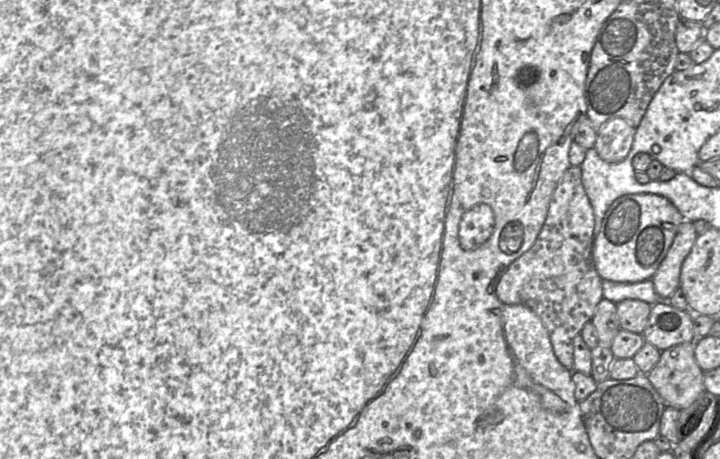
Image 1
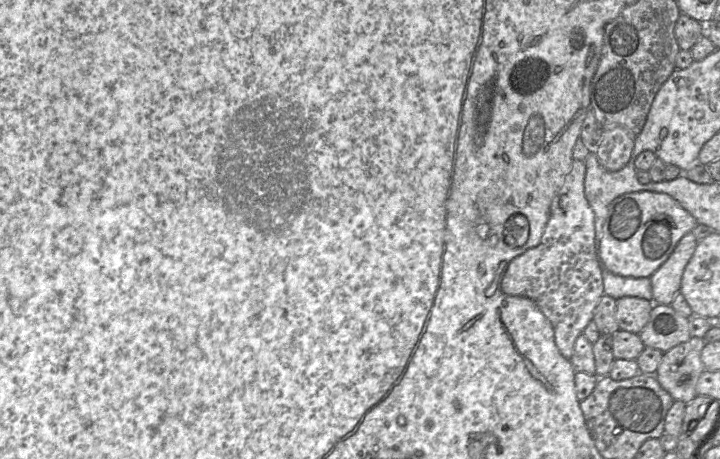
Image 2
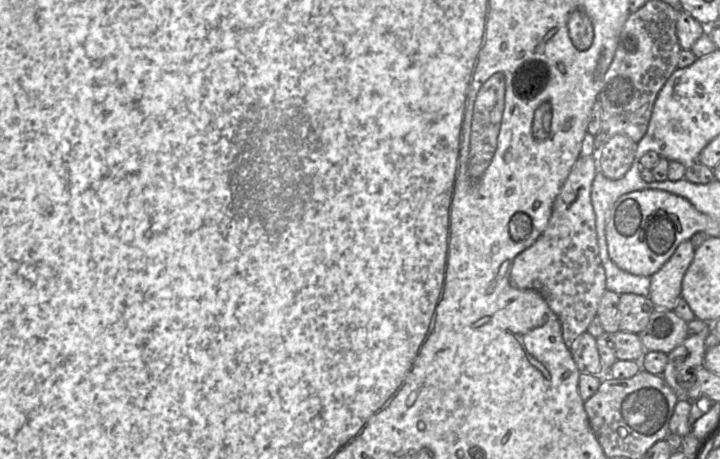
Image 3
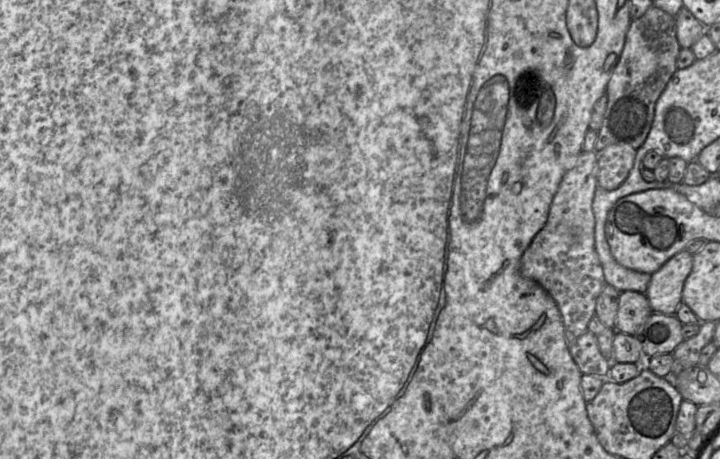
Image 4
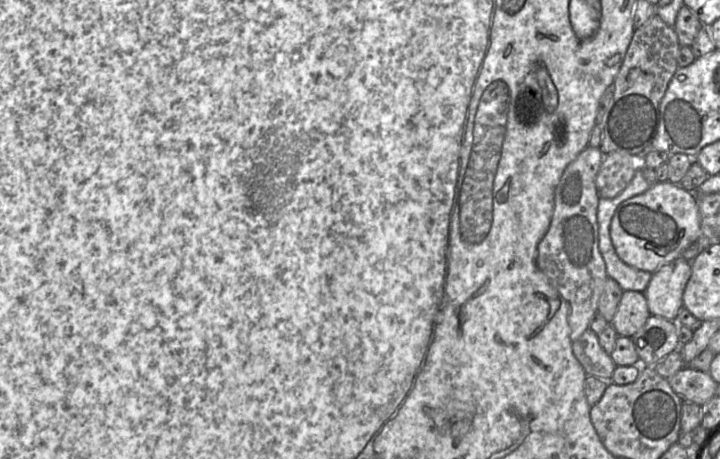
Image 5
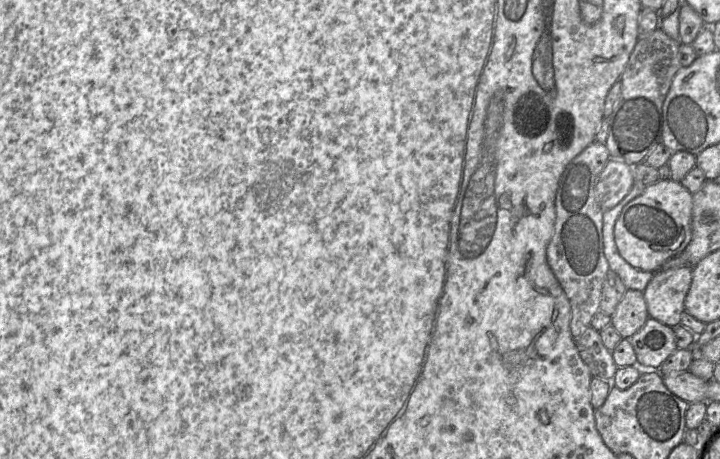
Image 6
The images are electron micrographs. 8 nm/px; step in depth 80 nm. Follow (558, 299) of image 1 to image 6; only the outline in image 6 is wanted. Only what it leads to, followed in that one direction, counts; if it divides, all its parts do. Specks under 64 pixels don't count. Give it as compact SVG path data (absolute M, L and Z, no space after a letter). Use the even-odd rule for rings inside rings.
M593 142L578 154L563 171L555 195L555 224L551 239L546 249L547 263L564 290L571 307L570 330L574 339L580 336L588 327L594 315L600 311L602 286L607 272L610 270L603 247L603 211L595 199L595 187L598 178L610 159L605 144Z

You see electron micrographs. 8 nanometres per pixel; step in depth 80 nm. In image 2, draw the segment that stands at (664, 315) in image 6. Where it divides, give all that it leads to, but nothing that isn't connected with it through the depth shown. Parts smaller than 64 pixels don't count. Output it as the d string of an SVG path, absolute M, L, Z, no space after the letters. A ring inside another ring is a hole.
M693 232L684 235L669 258L650 276L654 303L671 305L680 292L683 272L697 244Z

